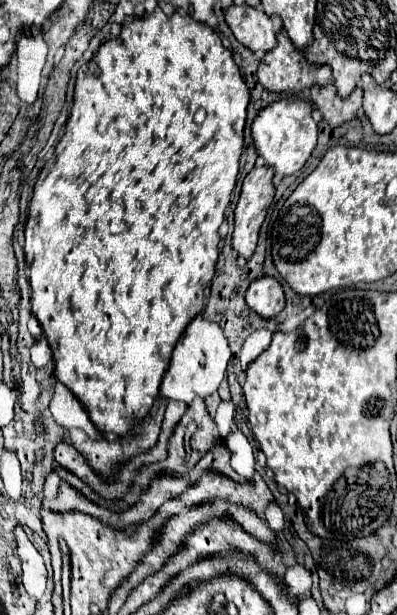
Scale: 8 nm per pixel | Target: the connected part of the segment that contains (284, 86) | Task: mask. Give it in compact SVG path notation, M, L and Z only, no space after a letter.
M278 32L276 40L276 46L266 52L258 66L258 80L270 92L298 94L304 90L300 76L306 60L284 32Z

